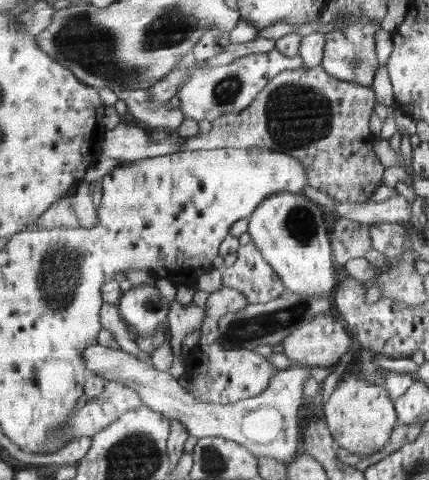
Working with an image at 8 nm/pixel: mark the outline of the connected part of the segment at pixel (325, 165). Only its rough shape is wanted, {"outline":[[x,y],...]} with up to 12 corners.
{"outline":[[322,65],[278,74],[182,151],[268,147],[309,185],[370,201],[373,88]]}

